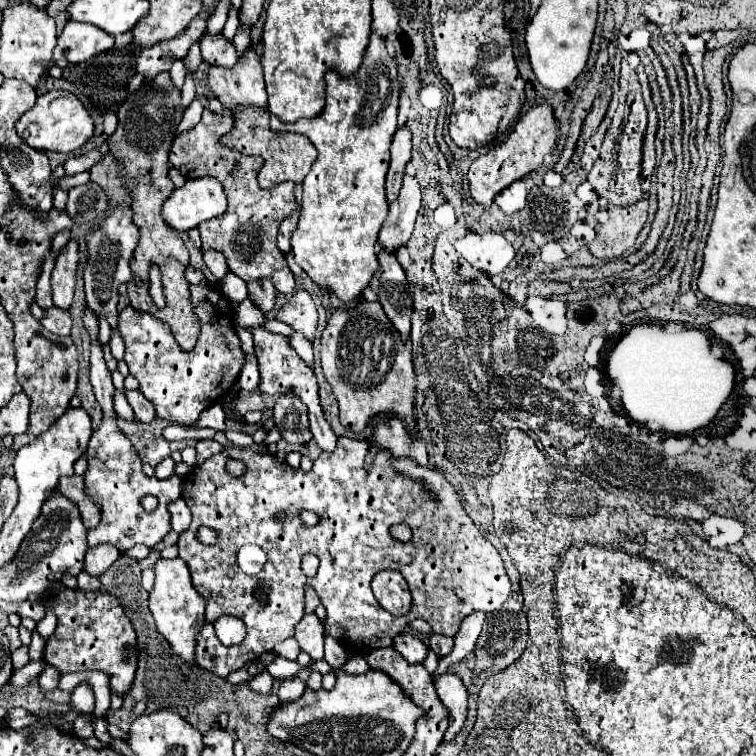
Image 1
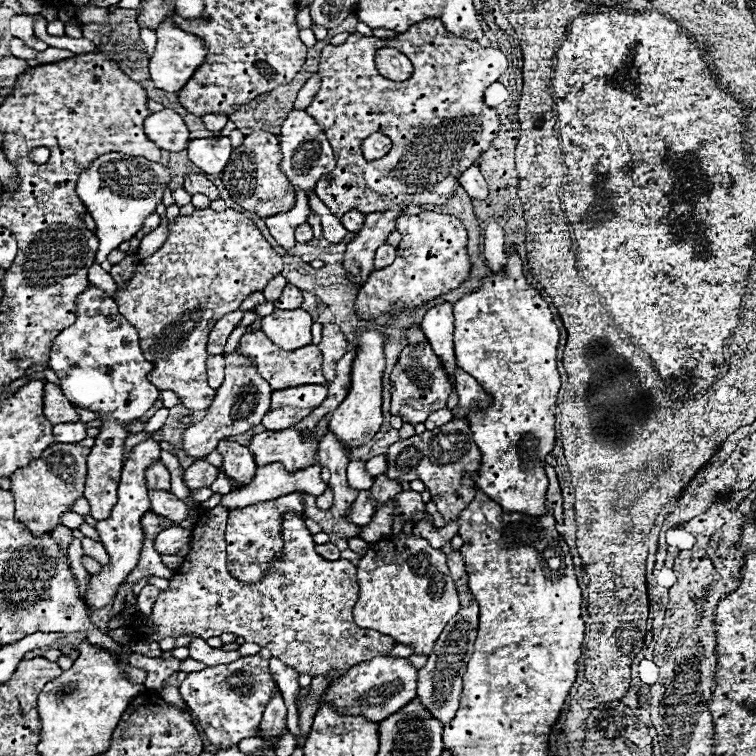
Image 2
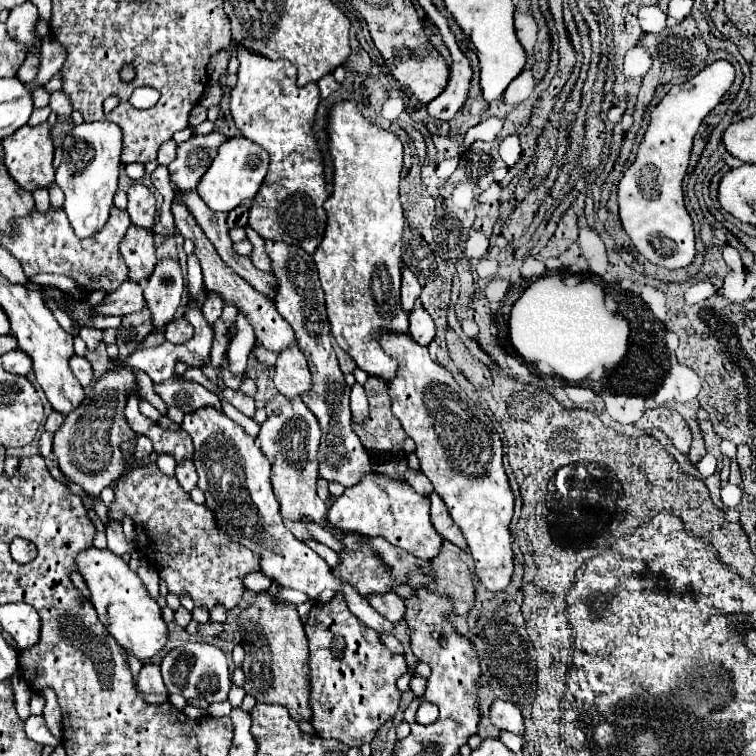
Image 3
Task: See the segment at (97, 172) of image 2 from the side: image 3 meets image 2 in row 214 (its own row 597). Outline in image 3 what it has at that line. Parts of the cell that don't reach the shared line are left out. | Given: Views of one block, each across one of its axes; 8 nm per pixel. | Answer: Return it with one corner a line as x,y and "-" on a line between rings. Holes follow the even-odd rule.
90,548
78,556
78,572
84,576
90,592
92,604
98,612
100,622
118,640
118,644
132,652
138,660
146,662
156,656
166,644
166,622
162,620
160,606
148,596
142,580
128,568
128,564
112,554
110,550

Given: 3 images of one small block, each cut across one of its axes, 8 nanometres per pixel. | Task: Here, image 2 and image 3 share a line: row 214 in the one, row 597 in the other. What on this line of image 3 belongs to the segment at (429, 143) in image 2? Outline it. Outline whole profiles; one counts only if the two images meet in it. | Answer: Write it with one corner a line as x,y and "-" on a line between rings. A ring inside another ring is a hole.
342,592
334,596
328,604
314,604
308,616
308,622
304,624
304,632
310,644
310,678
312,678
312,726
318,736
322,738
334,738
346,746
362,746
370,744
376,736
378,728
390,720
400,702
400,690
396,688
396,680
408,672
408,664
404,656
392,654
378,638
378,632
368,628
364,622
360,622
346,606

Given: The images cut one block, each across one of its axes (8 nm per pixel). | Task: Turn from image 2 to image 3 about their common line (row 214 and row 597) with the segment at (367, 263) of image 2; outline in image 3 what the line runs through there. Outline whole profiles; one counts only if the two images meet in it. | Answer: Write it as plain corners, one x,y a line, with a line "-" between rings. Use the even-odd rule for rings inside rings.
386,592
386,596
368,596
368,602
376,612
380,612
390,622
402,620
406,612
406,604
396,592

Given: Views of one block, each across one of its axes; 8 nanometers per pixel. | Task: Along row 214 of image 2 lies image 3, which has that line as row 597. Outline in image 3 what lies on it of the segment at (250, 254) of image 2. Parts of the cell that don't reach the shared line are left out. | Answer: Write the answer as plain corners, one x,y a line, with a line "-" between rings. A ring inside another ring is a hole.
132,462
132,464
126,468
124,476
120,476
120,480
118,480
116,486
114,486
114,502
112,502
110,508
108,508
108,518
110,518
110,520
118,520
118,522
122,522
124,518
130,518
130,520
134,522
134,528
136,528
136,548
138,548
138,552
144,554
144,558
146,558
150,564
154,564
154,568
158,570
160,578
166,582
168,592
178,594
178,596
188,594
188,596
194,600
196,606
202,606
202,608
206,608
208,612
210,612
216,604
222,604
226,610
236,608
236,606
244,600
244,592
246,592
246,586
244,586
244,582
242,582
244,576
250,574
250,572
260,572
260,568
258,568
258,554
256,554
256,552
250,552
248,548
242,548
242,544
234,544
234,540
230,540
230,536
226,536
226,532
218,532
218,522
214,520
214,510
212,510
212,508
206,508
206,504
196,504
196,502
190,498
188,492
182,492
176,476
166,476
166,474
162,474
162,472
158,470
156,462

